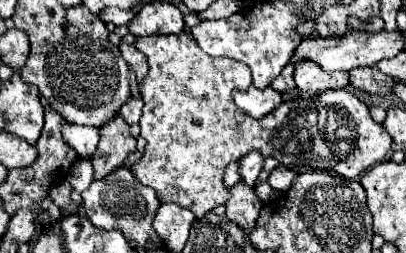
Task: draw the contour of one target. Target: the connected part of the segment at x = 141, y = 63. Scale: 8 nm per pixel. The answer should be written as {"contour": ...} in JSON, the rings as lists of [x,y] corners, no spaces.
{"contour":[[[121,39],[121,43],[119,43],[119,49],[121,49],[123,59],[131,65],[131,71],[133,71],[133,73],[137,75],[137,79],[141,81],[141,79],[145,77],[145,71],[149,69],[145,55],[143,55],[141,51],[137,51],[133,45],[129,45],[127,41],[123,41],[123,39]]]}

